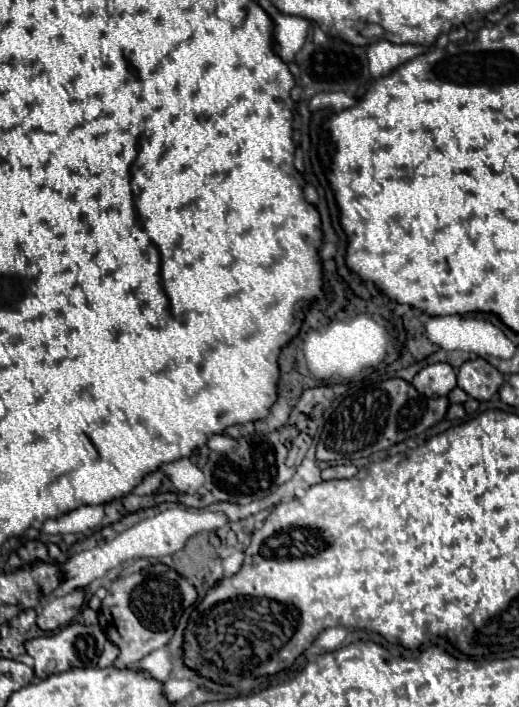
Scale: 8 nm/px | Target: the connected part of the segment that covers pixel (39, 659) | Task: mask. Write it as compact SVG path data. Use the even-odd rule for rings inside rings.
M72 622L64 628L60 628L56 634L34 638L34 640L26 642L26 652L34 658L36 676L48 678L50 674L60 674L60 672L66 672L76 666L80 666L80 668L96 666L106 642L108 642L108 638L106 638L106 632L100 628L100 624L86 626L80 622Z

